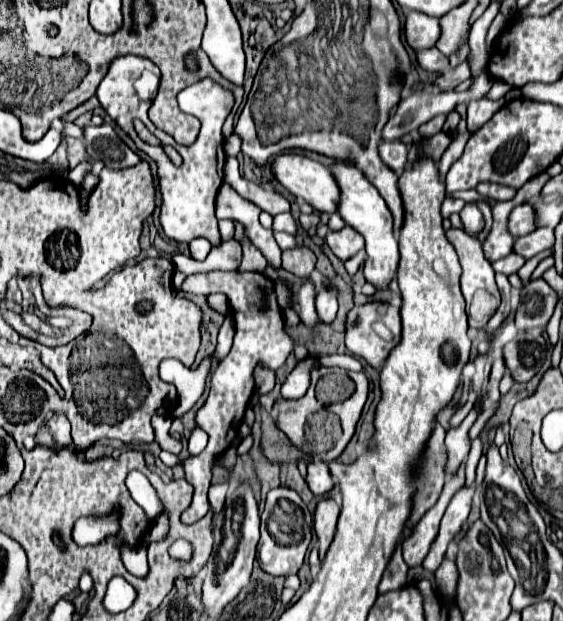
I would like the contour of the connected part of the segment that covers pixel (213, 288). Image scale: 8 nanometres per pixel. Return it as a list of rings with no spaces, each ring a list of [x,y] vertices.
[[[240,270],[198,272],[198,274],[186,276],[186,280],[176,290],[191,295],[226,294],[230,300],[230,310],[234,316],[234,330],[236,330],[230,352],[212,370],[210,394],[208,394],[204,406],[196,414],[196,424],[202,430],[206,430],[206,434],[210,436],[208,446],[198,456],[188,456],[182,466],[186,480],[194,486],[194,498],[192,498],[190,508],[182,512],[182,522],[192,524],[192,522],[200,520],[210,508],[206,492],[208,492],[210,480],[212,480],[212,464],[222,452],[228,450],[228,446],[238,436],[238,426],[242,424],[244,410],[250,402],[250,396],[254,394],[256,366],[264,366],[268,370],[278,370],[280,366],[284,366],[284,362],[291,352],[300,362],[307,358],[308,351],[305,347],[294,344],[290,334],[284,330],[284,316],[282,316],[282,308],[278,306],[278,300],[276,300],[274,282],[260,272],[240,272]]]

